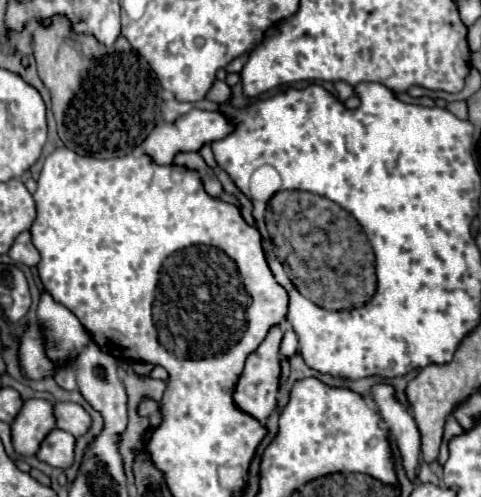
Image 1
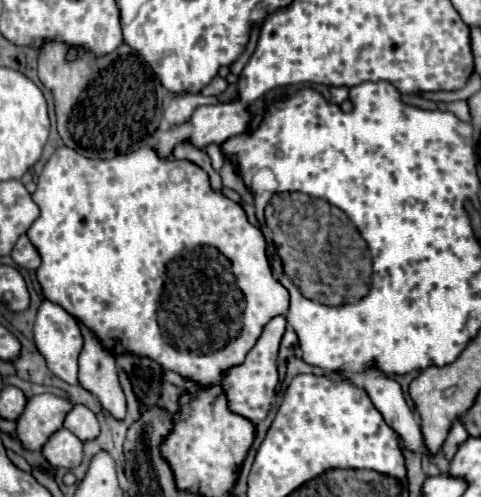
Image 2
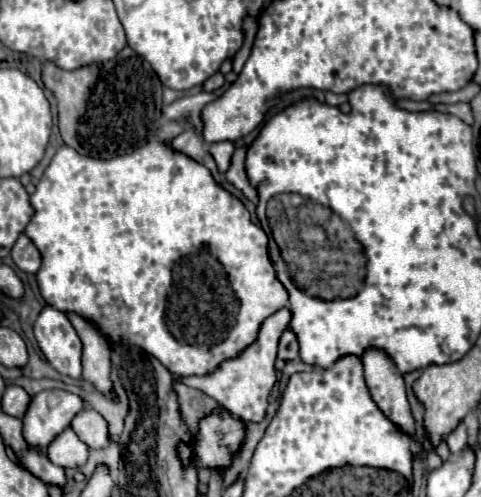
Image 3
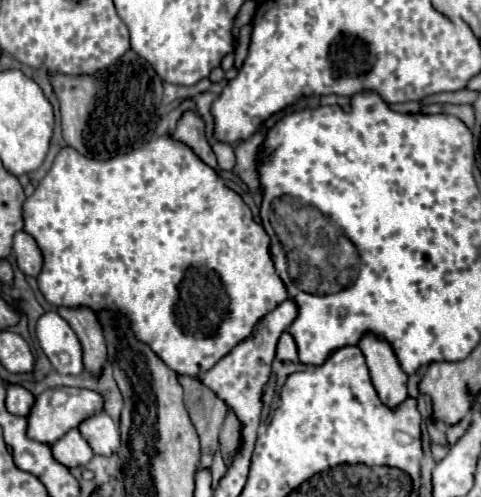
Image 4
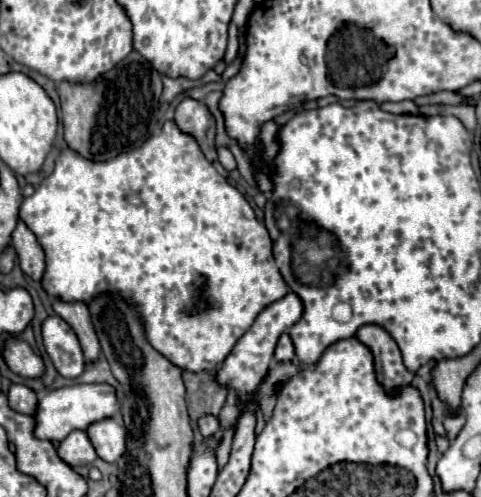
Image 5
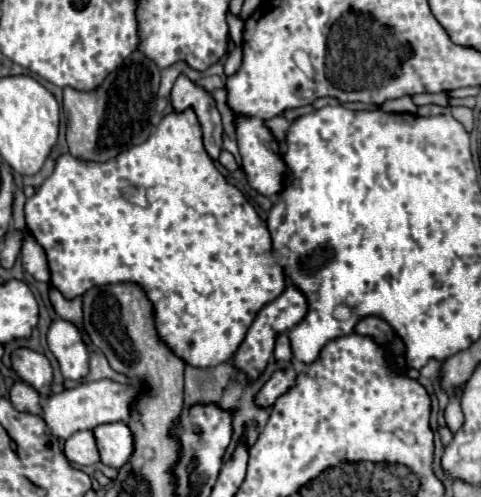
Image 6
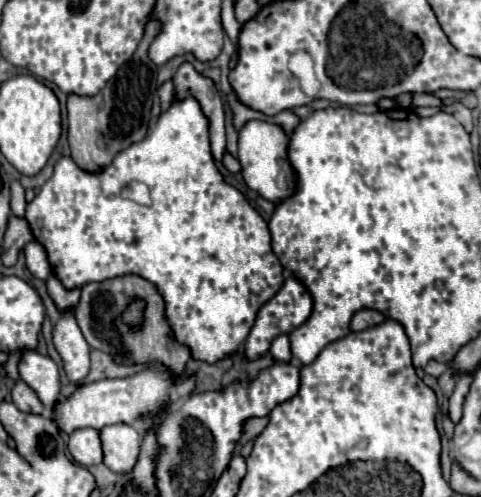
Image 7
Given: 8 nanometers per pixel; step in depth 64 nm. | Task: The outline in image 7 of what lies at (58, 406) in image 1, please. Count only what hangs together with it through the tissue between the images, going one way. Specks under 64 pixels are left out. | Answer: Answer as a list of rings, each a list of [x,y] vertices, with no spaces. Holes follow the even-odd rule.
[[[112,424],[100,428],[100,442],[104,448],[104,464],[114,472],[128,472],[136,464],[142,434],[130,424]]]

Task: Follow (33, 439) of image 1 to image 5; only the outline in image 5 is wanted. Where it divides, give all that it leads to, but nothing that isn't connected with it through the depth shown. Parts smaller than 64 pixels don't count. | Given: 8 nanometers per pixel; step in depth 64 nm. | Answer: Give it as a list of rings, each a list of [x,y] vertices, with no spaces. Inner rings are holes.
[[[74,384],[74,386],[50,390],[38,400],[38,408],[34,414],[34,420],[36,420],[34,436],[40,440],[60,442],[72,430],[86,430],[92,422],[110,418],[116,412],[120,412],[120,406],[116,402],[114,388],[108,384]]]

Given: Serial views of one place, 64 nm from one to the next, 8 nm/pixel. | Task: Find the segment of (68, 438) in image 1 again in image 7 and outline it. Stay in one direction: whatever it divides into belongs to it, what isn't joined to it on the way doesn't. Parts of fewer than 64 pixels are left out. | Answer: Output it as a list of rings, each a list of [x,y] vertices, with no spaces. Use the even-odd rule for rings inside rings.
[[[94,428],[74,430],[68,440],[68,452],[82,466],[100,464],[102,462],[102,446],[100,446],[98,430],[94,430]]]

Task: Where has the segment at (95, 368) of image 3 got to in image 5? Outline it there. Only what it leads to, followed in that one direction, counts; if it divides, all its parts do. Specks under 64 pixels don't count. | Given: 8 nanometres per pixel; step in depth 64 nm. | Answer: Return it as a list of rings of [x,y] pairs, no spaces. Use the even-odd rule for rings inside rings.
[[[54,300],[52,302],[54,306],[54,312],[66,320],[72,330],[76,332],[78,340],[80,340],[80,346],[82,346],[82,352],[84,352],[84,360],[86,364],[94,364],[102,352],[100,348],[100,340],[96,340],[96,330],[92,328],[92,320],[90,320],[90,312],[88,312],[88,306],[84,302],[62,302],[62,300]]]

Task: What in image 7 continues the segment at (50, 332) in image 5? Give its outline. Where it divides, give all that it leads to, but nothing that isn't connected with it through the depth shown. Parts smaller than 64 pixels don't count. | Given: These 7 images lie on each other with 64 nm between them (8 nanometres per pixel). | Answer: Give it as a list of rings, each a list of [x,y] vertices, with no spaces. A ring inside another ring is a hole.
[[[72,312],[60,316],[52,332],[52,344],[62,358],[64,372],[70,382],[82,382],[90,370],[88,342],[84,340]]]

